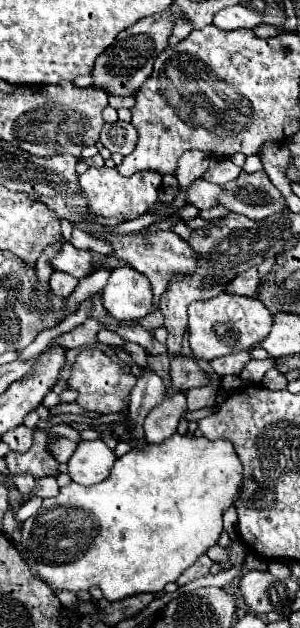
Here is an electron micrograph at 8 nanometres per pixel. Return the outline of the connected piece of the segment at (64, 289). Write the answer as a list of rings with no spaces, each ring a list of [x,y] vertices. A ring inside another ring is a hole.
[[[52,273],[50,277],[50,289],[54,295],[66,299],[78,285],[78,279],[72,277],[72,275],[66,275],[66,273]]]

